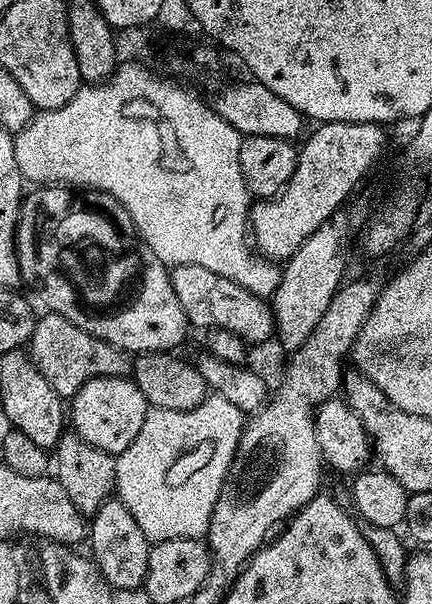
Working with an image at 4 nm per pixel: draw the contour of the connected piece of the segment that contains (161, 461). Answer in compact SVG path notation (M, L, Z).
M211 393L197 409L174 411L151 407L133 445L115 460L118 499L133 513L141 533L152 544L170 539L203 539L213 505L231 468L245 422L245 413Z

